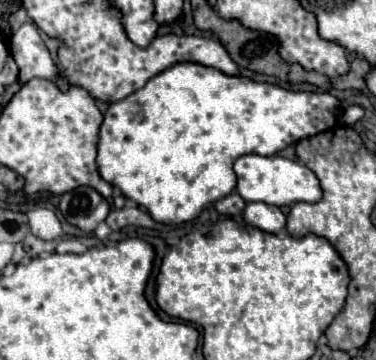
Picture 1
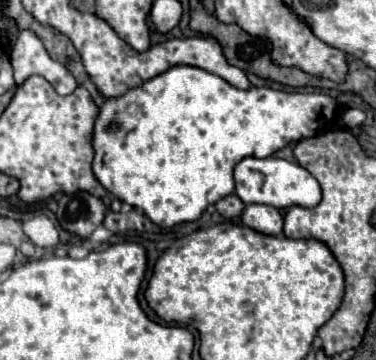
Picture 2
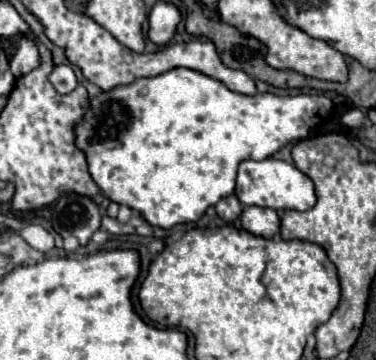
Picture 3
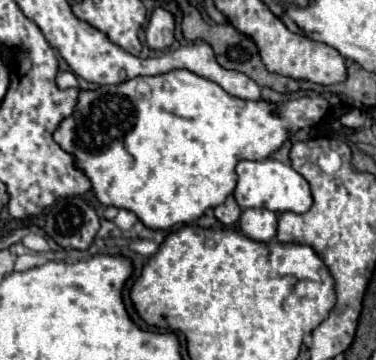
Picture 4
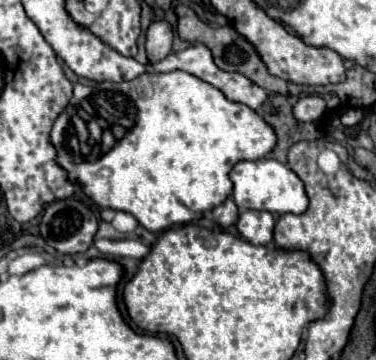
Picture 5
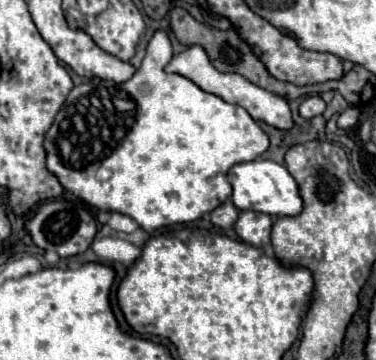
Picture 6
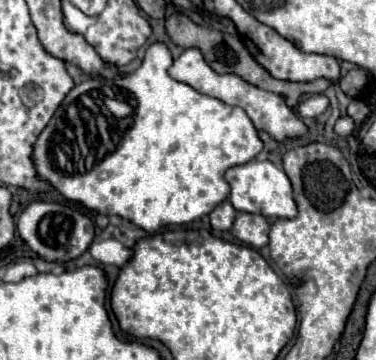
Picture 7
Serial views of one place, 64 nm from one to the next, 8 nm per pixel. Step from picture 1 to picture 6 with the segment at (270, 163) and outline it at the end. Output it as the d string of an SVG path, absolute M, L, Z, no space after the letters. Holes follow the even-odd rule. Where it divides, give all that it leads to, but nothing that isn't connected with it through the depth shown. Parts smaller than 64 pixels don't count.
M252 160L236 164L228 170L228 182L232 184L232 202L238 210L254 210L268 216L296 216L302 210L298 184L290 172L272 160Z

